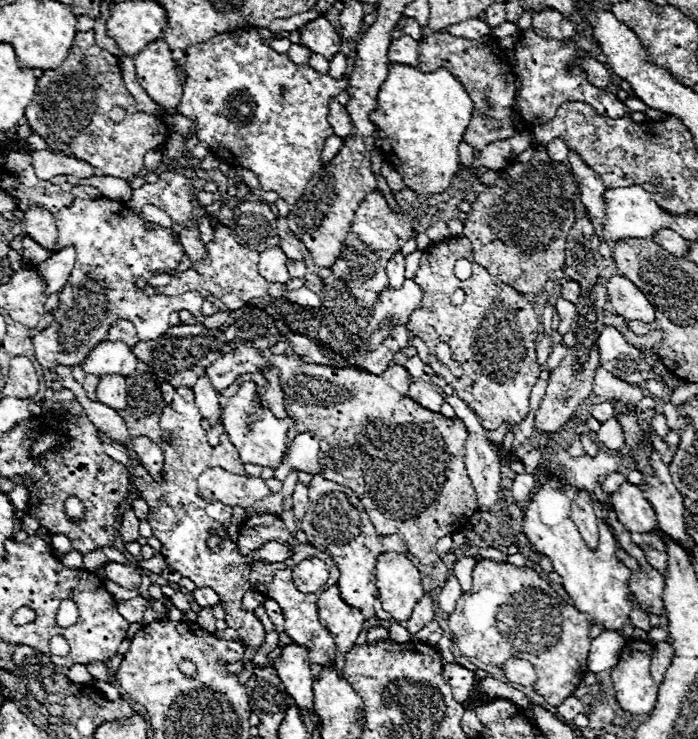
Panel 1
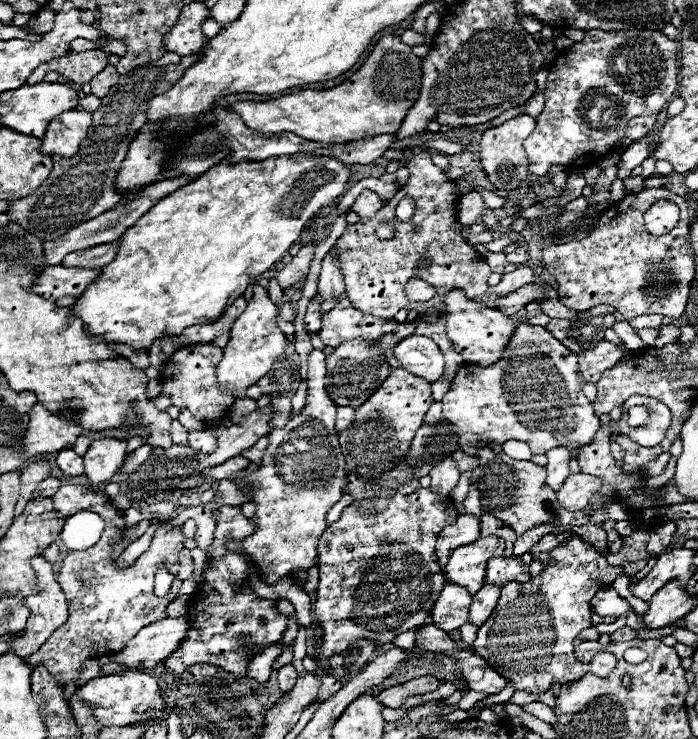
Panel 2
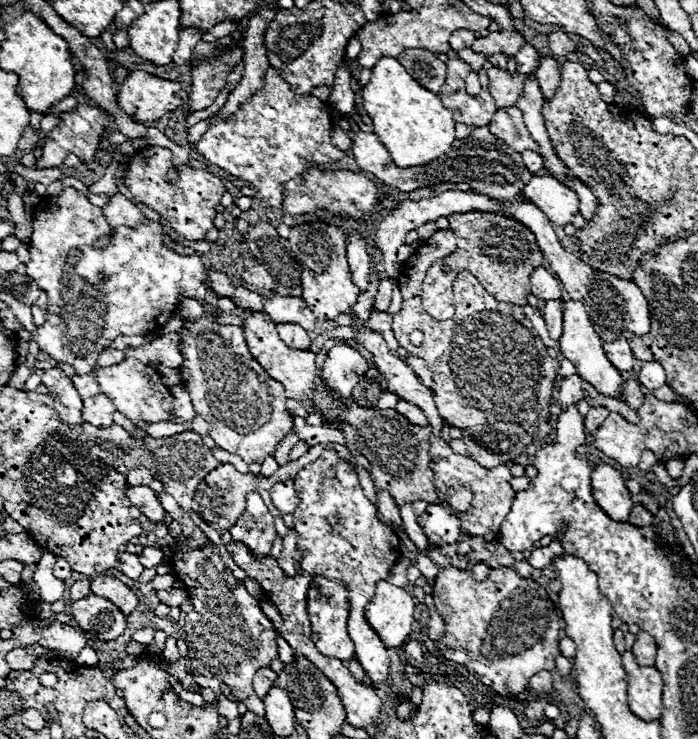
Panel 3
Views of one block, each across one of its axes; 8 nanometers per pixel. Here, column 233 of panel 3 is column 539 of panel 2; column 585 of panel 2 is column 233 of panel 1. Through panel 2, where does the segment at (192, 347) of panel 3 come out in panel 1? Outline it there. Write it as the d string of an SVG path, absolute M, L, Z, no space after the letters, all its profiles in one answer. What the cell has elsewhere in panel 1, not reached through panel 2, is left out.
M244 382L240 390L228 400L228 404L222 410L222 424L244 464L260 464L272 470L276 470L282 464L282 456L286 450L286 434L294 426L294 420L288 416L278 420L258 400L258 388L254 382Z

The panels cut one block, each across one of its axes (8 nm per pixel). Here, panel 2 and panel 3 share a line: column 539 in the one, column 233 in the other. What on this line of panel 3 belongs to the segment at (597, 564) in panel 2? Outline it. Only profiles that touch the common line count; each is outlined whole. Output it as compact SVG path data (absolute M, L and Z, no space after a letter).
M216 546L176 552L170 560L176 576L184 582L194 608L182 626L190 650L188 660L198 674L218 678L232 690L238 702L246 704L258 718L264 718L264 704L252 690L252 676L278 658L278 630L262 614L258 600L246 592L242 580L234 578L226 568Z

